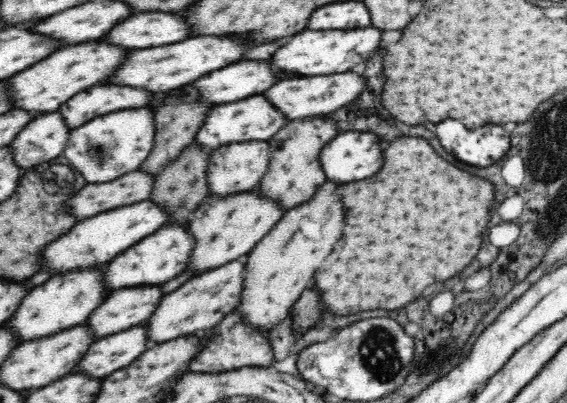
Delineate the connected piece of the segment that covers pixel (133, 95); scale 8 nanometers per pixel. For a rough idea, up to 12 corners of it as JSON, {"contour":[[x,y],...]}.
{"contour":[[95,86],[58,111],[74,129],[113,110],[145,106],[151,92]]}

